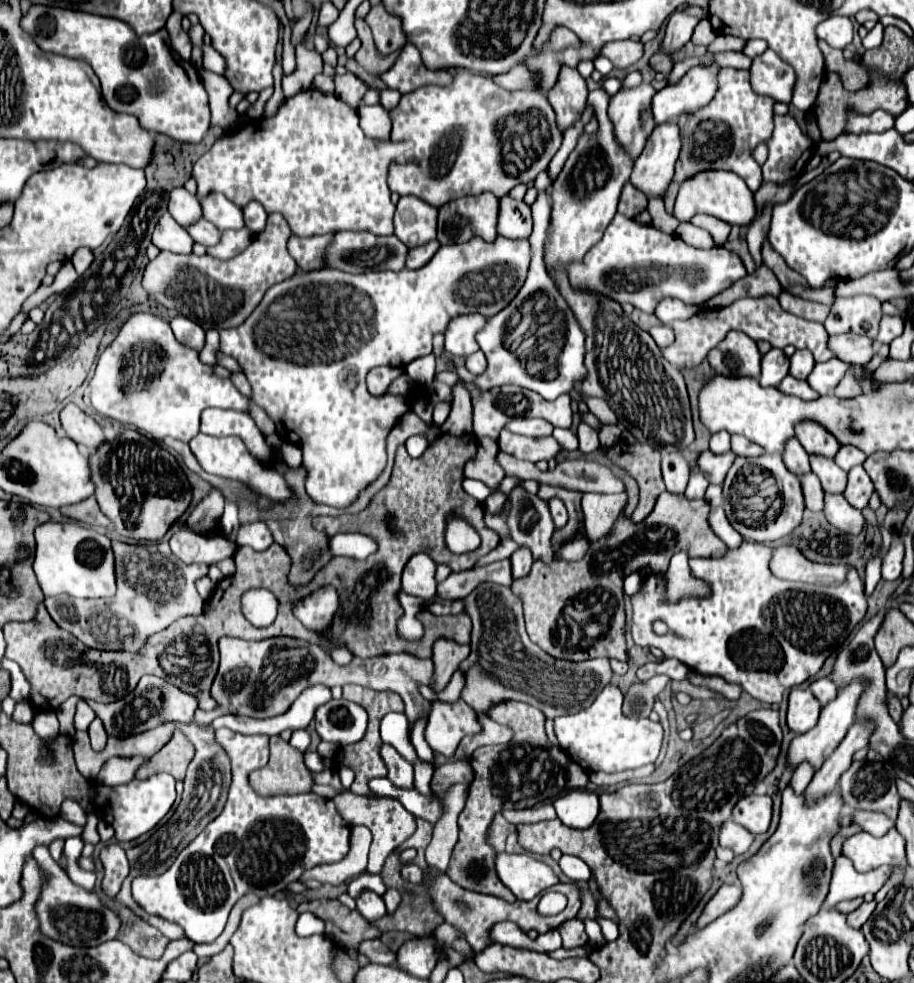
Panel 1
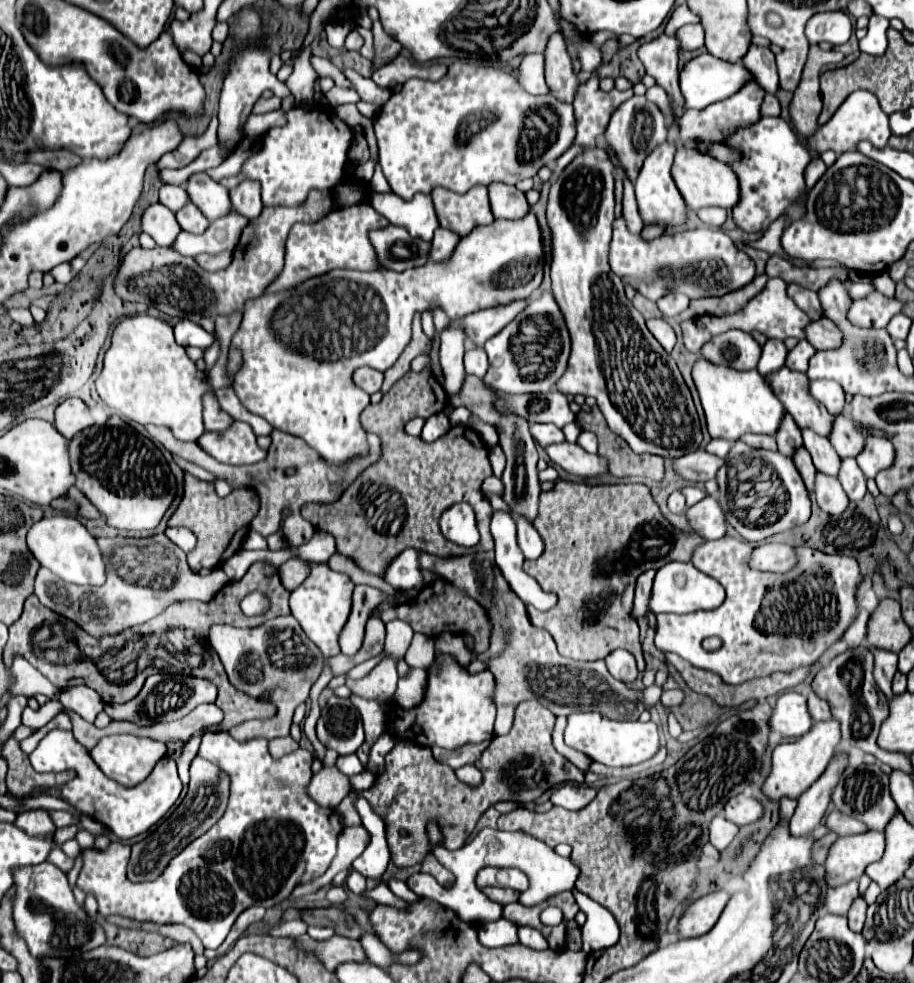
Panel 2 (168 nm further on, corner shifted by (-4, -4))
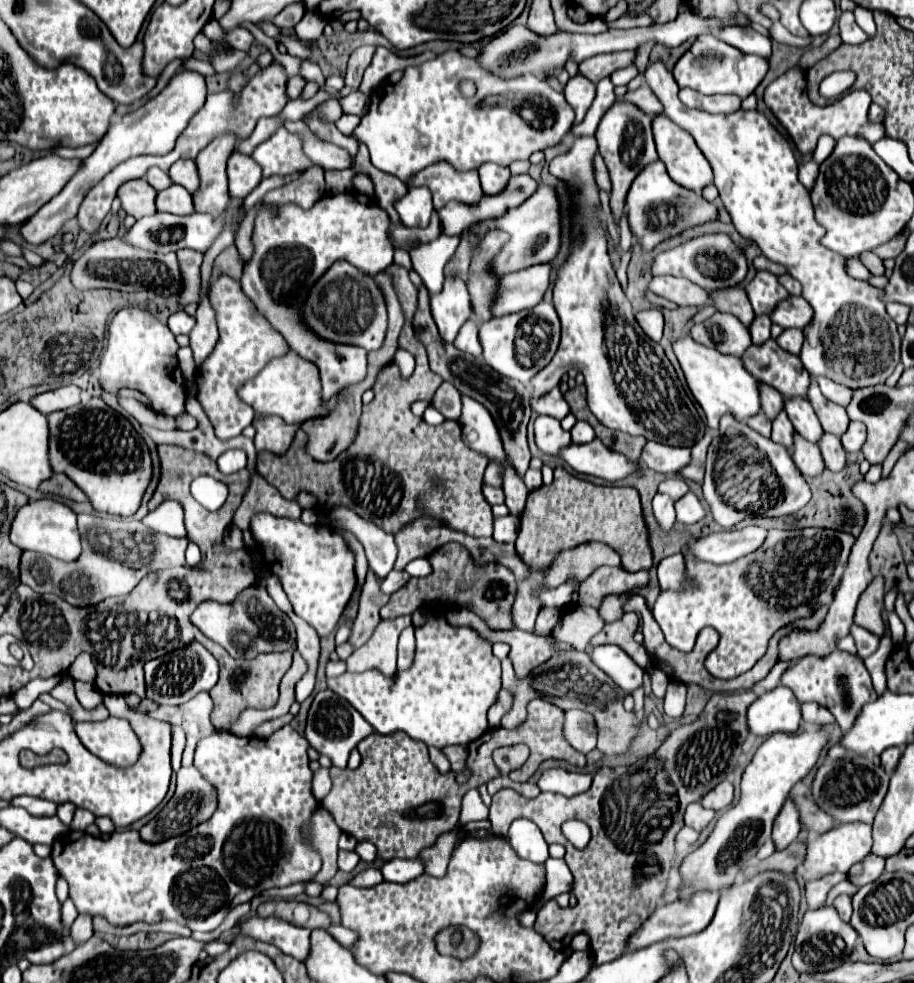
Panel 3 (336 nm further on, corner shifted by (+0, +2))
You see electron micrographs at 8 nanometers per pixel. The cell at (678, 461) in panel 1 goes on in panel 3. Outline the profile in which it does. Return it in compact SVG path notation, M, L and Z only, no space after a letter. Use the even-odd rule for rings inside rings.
M656 494L654 502L652 502L652 510L654 510L654 516L656 516L656 522L658 522L660 530L666 534L672 528L674 520L676 520L674 500L664 496L664 494Z

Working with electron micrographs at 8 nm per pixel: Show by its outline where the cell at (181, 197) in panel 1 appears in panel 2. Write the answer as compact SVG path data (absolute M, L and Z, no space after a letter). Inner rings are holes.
M166 184L166 186L160 188L160 202L176 214L178 210L182 210L190 202L190 198L188 198L188 194L182 186Z

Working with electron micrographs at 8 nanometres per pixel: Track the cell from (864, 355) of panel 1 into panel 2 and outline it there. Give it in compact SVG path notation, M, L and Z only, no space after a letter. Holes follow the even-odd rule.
M820 318L812 322L806 328L806 340L816 348L816 350L832 350L842 346L842 332L840 328L830 320L830 318Z

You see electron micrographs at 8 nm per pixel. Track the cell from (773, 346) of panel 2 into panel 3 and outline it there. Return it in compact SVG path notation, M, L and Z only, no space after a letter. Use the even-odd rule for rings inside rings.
M754 316L752 324L750 324L750 336L752 336L752 342L754 344L764 344L768 338L770 338L770 318L768 316Z

